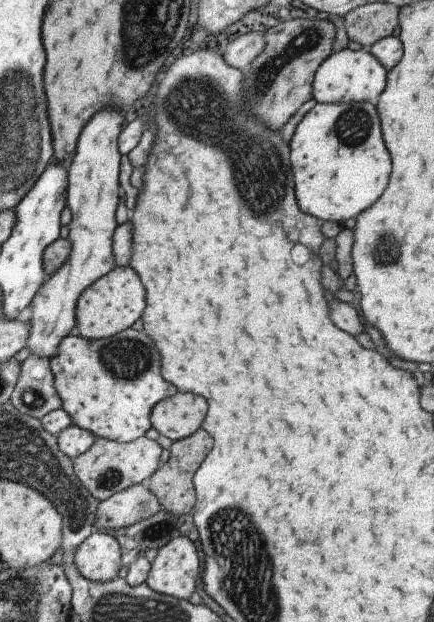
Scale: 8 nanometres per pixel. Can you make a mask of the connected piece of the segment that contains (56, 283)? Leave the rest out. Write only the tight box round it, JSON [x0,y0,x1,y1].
[25,107,124,359]

